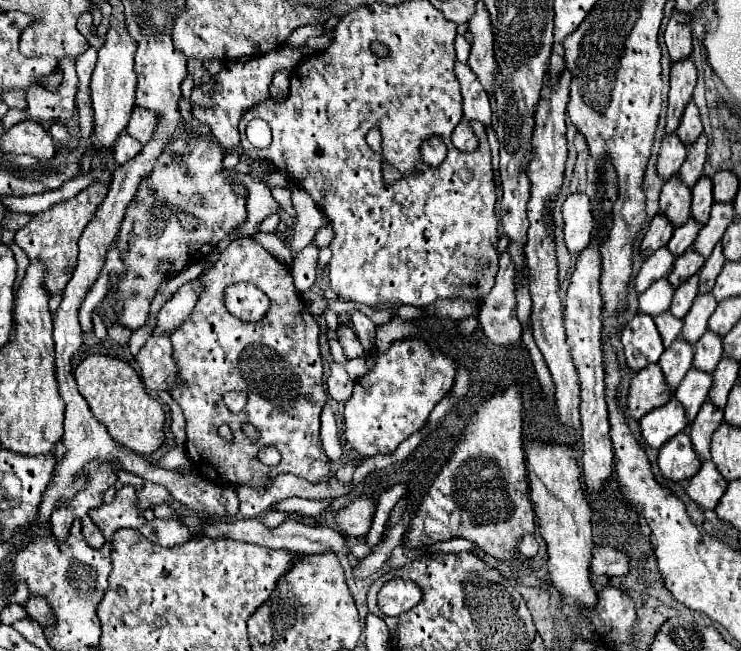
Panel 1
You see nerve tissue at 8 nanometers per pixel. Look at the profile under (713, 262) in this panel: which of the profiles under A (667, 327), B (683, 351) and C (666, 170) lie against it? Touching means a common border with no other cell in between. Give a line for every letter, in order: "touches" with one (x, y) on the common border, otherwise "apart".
A: apart
B: apart
C: apart

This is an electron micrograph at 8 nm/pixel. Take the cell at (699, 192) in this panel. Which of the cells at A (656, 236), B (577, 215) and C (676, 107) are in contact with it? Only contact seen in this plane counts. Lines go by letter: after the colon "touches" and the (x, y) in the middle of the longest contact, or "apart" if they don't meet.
A: apart
B: apart
C: apart

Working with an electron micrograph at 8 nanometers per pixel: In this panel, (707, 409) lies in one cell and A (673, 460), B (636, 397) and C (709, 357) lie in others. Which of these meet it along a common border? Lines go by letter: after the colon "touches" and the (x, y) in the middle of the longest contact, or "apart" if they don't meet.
A: touches (694, 448)
B: apart
C: apart

